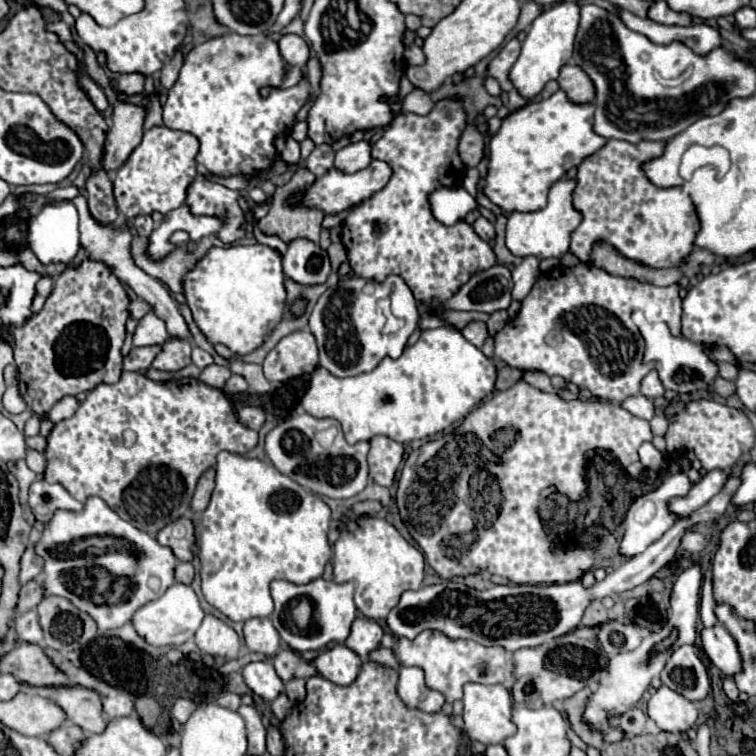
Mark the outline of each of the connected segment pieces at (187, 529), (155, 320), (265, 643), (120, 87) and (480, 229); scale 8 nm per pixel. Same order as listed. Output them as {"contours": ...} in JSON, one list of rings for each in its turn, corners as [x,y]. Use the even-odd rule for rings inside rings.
{"contours":[[[[179,518],[171,524],[167,524],[159,534],[157,540],[163,546],[169,546],[173,550],[173,554],[181,560],[181,562],[191,562],[193,560],[193,552],[191,546],[195,544],[195,528],[193,522],[189,518]]],[[[149,312],[145,318],[139,320],[135,332],[133,332],[133,346],[153,346],[153,344],[163,344],[169,338],[165,322],[155,314]]],[[[251,618],[243,626],[243,638],[249,652],[261,652],[265,656],[275,656],[281,644],[277,630],[269,618]]],[[[119,74],[117,80],[115,80],[117,92],[127,94],[127,96],[141,94],[143,92],[143,84],[145,84],[145,78],[141,78],[141,74]]],[[[477,218],[477,222],[473,224],[473,230],[485,242],[491,242],[495,238],[495,228],[493,228],[493,224],[487,218]]]]}

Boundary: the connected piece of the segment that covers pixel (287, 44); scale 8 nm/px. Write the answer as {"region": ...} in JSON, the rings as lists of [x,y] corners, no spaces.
{"region":[[[285,34],[279,40],[279,50],[281,50],[283,60],[287,64],[291,64],[291,70],[285,76],[285,88],[287,88],[287,86],[297,84],[303,78],[303,70],[305,70],[305,64],[309,60],[311,52],[309,52],[307,42],[297,34]]]}

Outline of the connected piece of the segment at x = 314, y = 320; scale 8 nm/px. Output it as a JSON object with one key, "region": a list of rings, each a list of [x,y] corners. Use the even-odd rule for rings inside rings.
{"region":[[[349,276],[349,278],[343,278],[341,282],[339,282],[339,286],[337,286],[337,290],[333,292],[333,288],[329,288],[317,302],[315,302],[315,306],[313,306],[313,310],[311,310],[311,314],[309,314],[309,328],[311,328],[311,332],[313,332],[313,336],[315,336],[315,340],[317,340],[317,346],[319,346],[319,366],[323,366],[323,368],[327,368],[333,376],[339,376],[339,378],[343,378],[343,376],[357,376],[357,374],[363,374],[363,372],[371,372],[385,356],[391,356],[391,358],[397,358],[397,356],[401,356],[401,350],[405,348],[405,344],[407,344],[407,340],[409,340],[409,336],[415,332],[415,328],[417,328],[417,324],[419,324],[419,310],[417,310],[417,300],[413,298],[413,294],[411,294],[411,290],[409,290],[409,286],[399,278],[399,276],[391,276],[389,280],[387,280],[387,284],[393,284],[391,286],[391,292],[389,292],[389,296],[387,296],[387,286],[381,286],[381,284],[377,284],[377,282],[369,282],[369,280],[365,280],[365,278],[359,278],[359,276]],[[383,296],[387,296],[387,298],[391,298],[391,308],[393,308],[393,314],[395,316],[401,316],[401,318],[405,318],[405,326],[403,328],[399,328],[397,332],[391,332],[391,334],[385,334],[385,332],[381,332],[383,330],[383,326],[385,326],[385,316],[383,316],[383,312],[379,310],[379,306],[377,306],[377,300],[381,300]]]}

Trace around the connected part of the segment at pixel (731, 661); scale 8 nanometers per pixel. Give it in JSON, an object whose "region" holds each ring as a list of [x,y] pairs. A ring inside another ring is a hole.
{"region":[[[723,624],[705,628],[701,632],[701,642],[703,642],[703,650],[709,656],[709,660],[725,676],[735,676],[737,672],[741,672],[741,654],[739,654],[737,642]]]}

